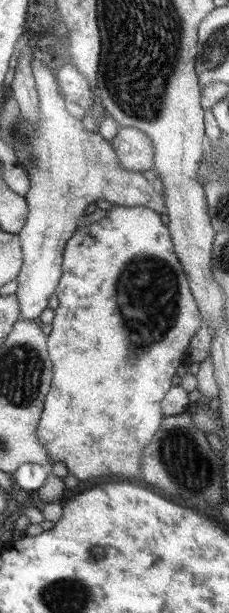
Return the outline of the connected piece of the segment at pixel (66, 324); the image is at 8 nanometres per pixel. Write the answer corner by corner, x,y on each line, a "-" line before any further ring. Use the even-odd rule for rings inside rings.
114,204
108,210
108,215
88,226
78,226
74,235
67,241
63,251
62,275
56,290
59,297
59,306
55,310
52,333
47,337
47,351
50,361
53,363
53,379
50,392
47,394
44,409
41,413
39,424
37,425
37,440
44,446
48,453
50,464
62,462
68,468
68,473
72,473
78,481
94,479
94,477
106,477
106,475
122,475
124,478
140,477
142,471
142,452
146,443
150,443
156,432
160,429
163,419
167,417
162,411
163,397
172,388
172,379
177,375
176,369
182,367
186,359
186,350
190,348
190,340
198,334
198,329
202,326
203,316
200,314
197,301
192,297
187,275
184,273
169,232
169,227
164,225
160,214
153,209
144,206
120,206
-
86,237
90,237
94,243
86,245
-
130,307
140,309
146,313
144,319
130,319

